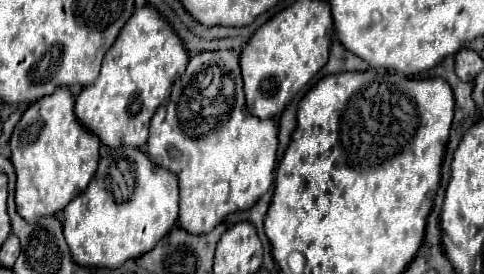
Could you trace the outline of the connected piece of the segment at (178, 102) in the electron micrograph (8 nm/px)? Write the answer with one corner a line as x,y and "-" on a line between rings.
203,51
189,59
187,69
175,83
171,97
151,119
147,155
157,167
165,167
179,177
179,227
201,235
213,231
227,215
253,207
271,187
277,161
277,125
273,119
249,115
239,69
239,57
233,51

